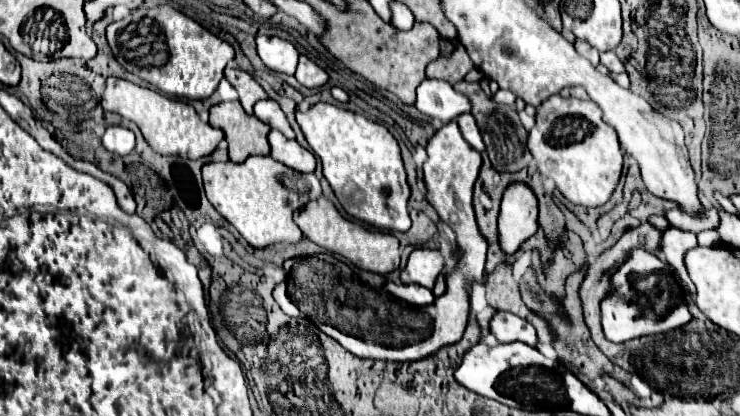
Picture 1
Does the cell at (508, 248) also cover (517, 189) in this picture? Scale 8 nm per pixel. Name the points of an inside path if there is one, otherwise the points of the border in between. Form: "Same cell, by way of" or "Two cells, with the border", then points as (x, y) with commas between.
Same cell, by way of (517, 219)

